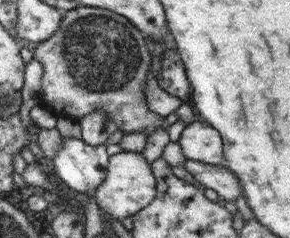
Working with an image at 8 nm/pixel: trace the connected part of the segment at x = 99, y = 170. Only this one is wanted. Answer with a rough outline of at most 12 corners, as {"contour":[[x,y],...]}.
{"contour":[[62,138],[55,174],[93,193],[108,174],[107,146]]}

